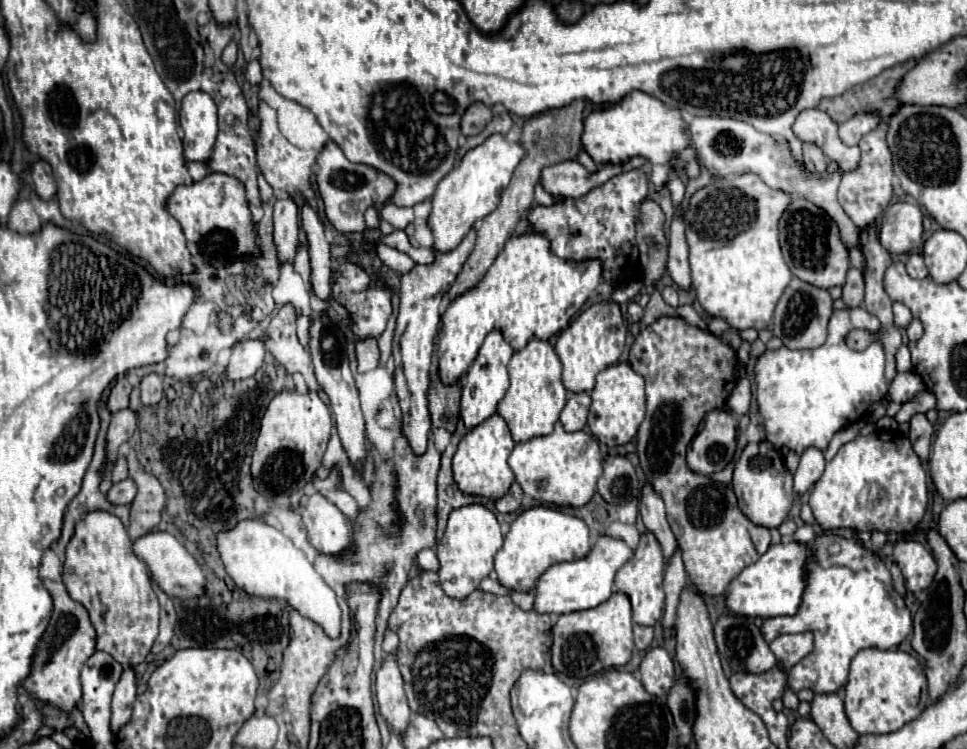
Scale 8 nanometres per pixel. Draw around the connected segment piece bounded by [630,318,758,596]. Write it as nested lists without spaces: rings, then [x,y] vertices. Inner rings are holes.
[[[682,318],[656,320],[638,334],[630,350],[630,366],[646,380],[646,418],[638,428],[640,466],[648,482],[652,482],[666,504],[668,522],[678,540],[678,546],[682,548],[684,568],[690,576],[690,582],[706,596],[722,596],[732,578],[736,578],[740,570],[758,560],[758,552],[748,534],[750,520],[738,508],[732,486],[714,482],[708,476],[692,474],[692,470],[686,466],[686,448],[692,442],[704,414],[716,408],[724,408],[724,402],[736,384],[736,364],[738,356],[726,342],[722,342],[712,332],[704,332],[684,322]]]

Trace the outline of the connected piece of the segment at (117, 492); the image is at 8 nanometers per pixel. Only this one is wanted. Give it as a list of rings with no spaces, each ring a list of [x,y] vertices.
[[[130,478],[114,484],[114,486],[106,492],[106,498],[108,498],[110,504],[130,504],[134,496],[136,496],[136,484],[134,484]]]

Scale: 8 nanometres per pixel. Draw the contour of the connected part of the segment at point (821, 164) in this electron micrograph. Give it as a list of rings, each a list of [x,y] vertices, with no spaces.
[[[802,142],[802,152],[804,152],[804,164],[808,166],[808,170],[818,172],[818,174],[822,174],[826,170],[826,158],[816,144]]]

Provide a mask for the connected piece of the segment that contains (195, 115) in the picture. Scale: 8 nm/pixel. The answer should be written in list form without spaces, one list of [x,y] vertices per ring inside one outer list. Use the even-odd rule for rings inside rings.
[[[190,92],[182,100],[180,126],[184,130],[184,158],[188,162],[206,162],[218,134],[216,104],[206,92]]]

